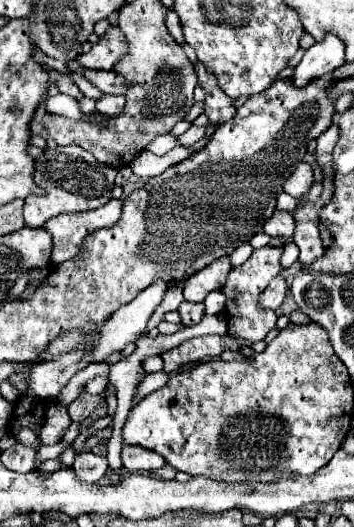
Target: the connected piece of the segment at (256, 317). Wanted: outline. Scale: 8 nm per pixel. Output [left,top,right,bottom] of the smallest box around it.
[222,247,284,341]

